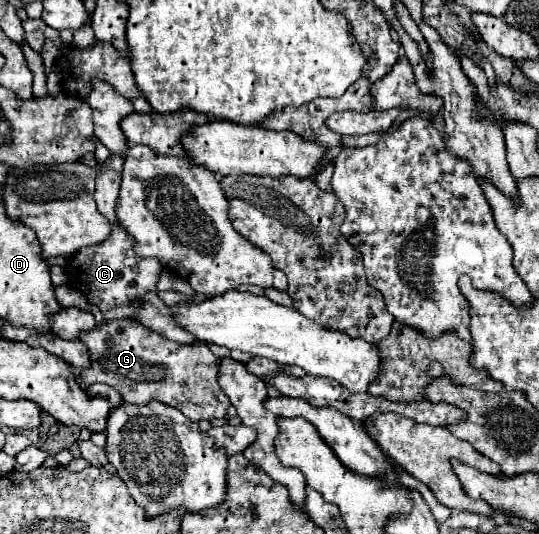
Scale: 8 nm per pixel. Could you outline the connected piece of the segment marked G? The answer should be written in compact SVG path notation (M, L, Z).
M126 319L102 323L88 335L80 335L80 341L84 341L92 355L92 367L80 373L86 387L96 381L106 383L128 403L148 403L156 399L180 409L196 423L222 419L230 407L228 397L216 383L218 357L204 343L196 343L196 347L172 343L142 323L128 323Z

